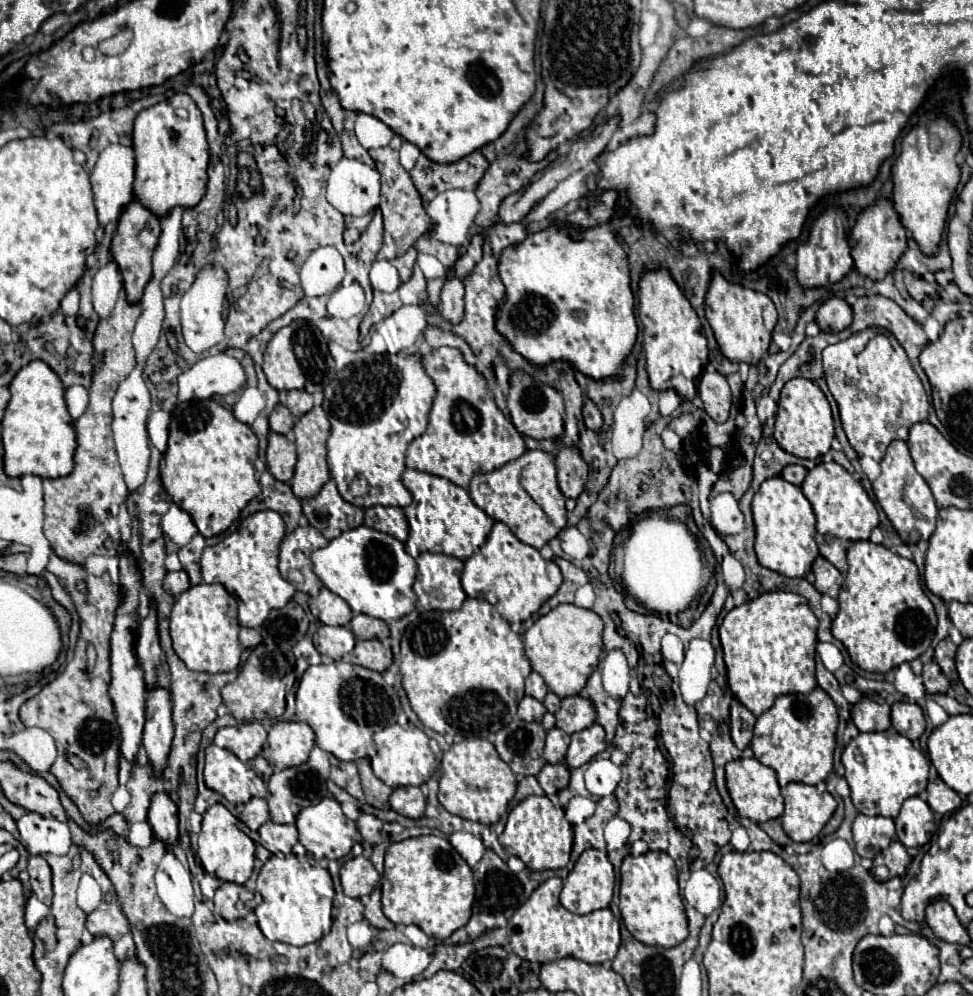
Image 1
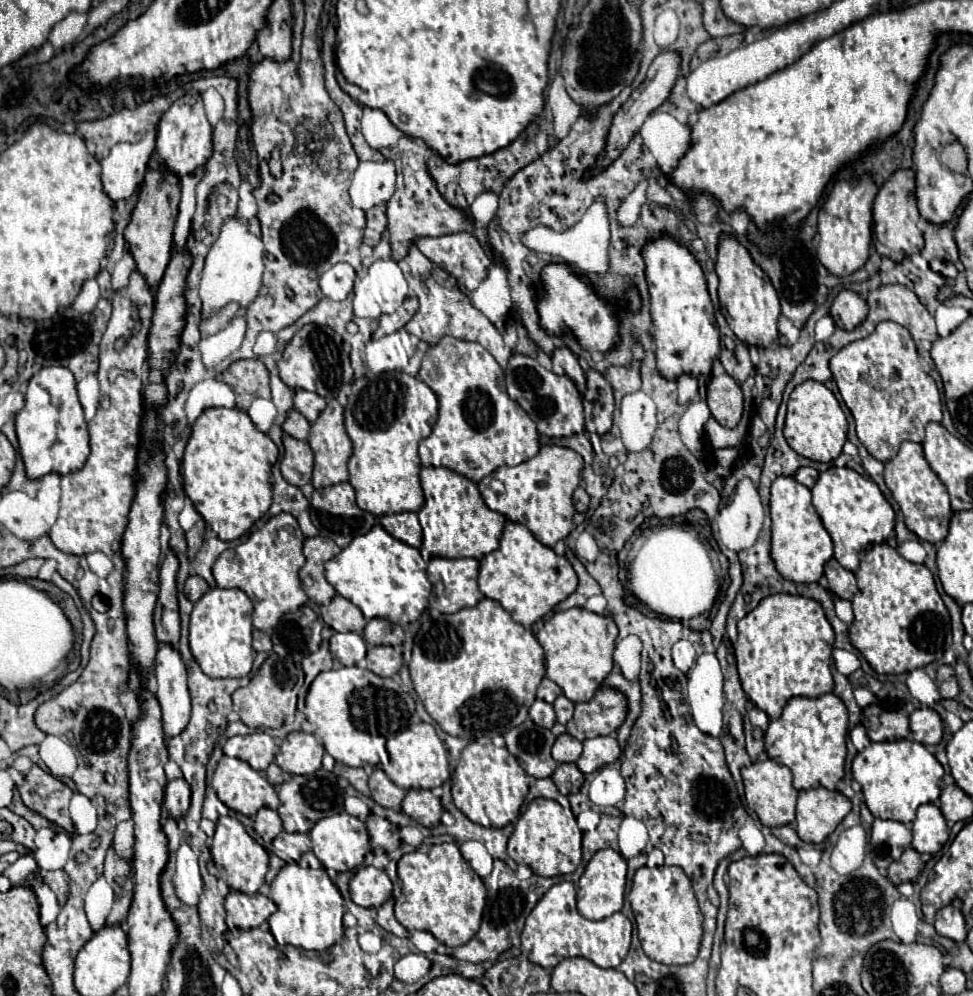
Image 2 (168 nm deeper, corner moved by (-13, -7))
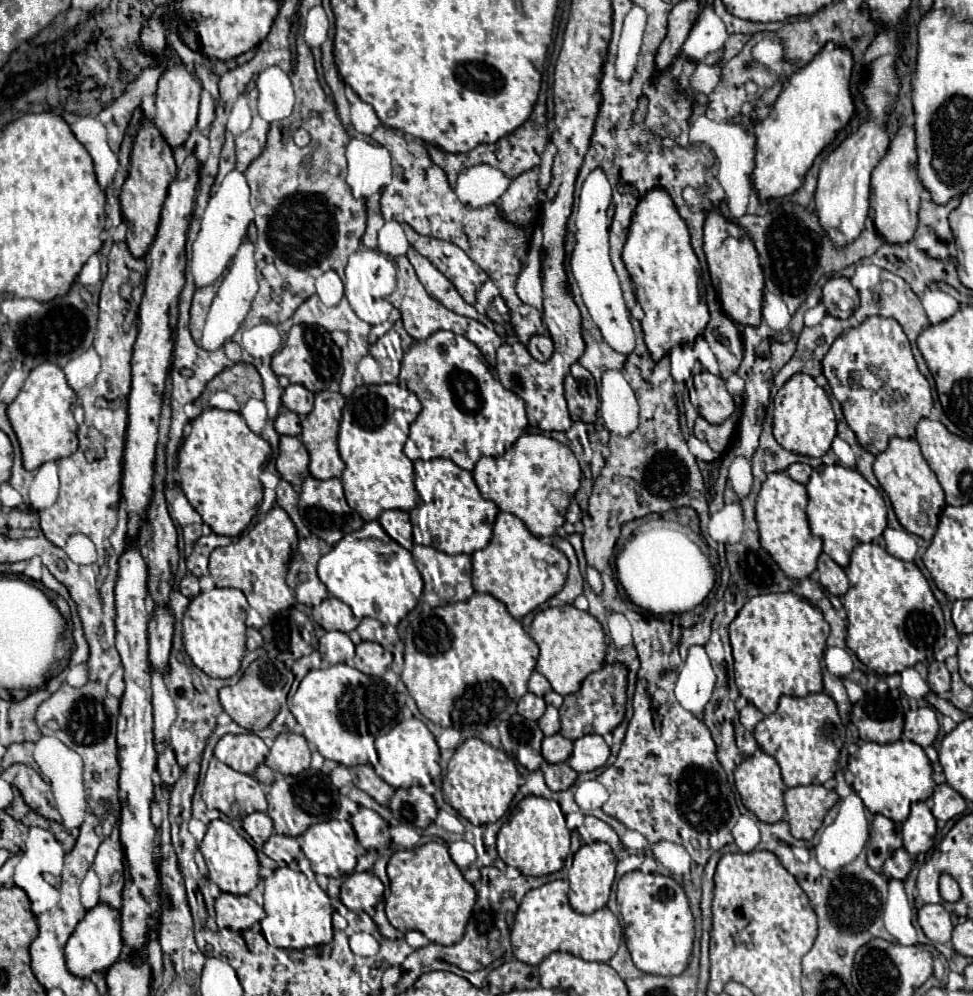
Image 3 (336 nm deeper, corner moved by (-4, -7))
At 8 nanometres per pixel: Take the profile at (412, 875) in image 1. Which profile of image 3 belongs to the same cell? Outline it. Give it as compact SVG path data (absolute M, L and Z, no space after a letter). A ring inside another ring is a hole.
M429 842L413 850L395 852L387 864L387 876L391 880L391 896L385 902L385 912L397 930L419 930L441 946L453 946L463 938L477 892L451 860L445 844Z

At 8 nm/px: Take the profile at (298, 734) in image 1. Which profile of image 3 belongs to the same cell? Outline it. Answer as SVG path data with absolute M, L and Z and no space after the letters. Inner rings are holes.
M279 734L265 758L265 764L281 774L301 774L311 764L309 742L301 734Z

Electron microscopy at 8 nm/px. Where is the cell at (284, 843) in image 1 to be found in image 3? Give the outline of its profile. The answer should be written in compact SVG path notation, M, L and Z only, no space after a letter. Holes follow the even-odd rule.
M273 834L265 846L263 846L263 852L275 860L275 862L283 862L287 866L295 866L297 868L297 858L301 856L301 848L299 848L299 842L297 838L293 836L281 836L281 834Z

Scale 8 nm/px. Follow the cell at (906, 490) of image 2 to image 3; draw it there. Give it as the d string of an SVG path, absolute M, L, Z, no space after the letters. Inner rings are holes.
M891 438L889 448L875 458L873 472L881 488L887 492L901 526L919 538L931 540L939 524L939 514L945 506L945 498L935 472L929 468L927 460L919 450L919 444L915 440ZM923 502L925 502L925 508L923 508Z

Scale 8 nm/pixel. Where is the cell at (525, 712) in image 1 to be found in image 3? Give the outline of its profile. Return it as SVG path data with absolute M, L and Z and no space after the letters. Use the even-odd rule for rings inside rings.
M527 692L521 700L519 700L519 706L517 706L517 712L523 716L523 718L529 718L529 720L539 720L543 714L545 714L545 700Z

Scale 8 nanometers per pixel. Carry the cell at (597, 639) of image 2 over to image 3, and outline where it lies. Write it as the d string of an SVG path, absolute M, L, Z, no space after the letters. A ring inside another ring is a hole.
M571 604L541 610L533 618L529 634L541 650L541 656L537 662L537 672L541 672L549 680L553 690L561 696L575 694L581 688L581 682L591 672L595 672L603 666L607 642L605 642L605 632L603 632L601 624L589 612L577 610Z

